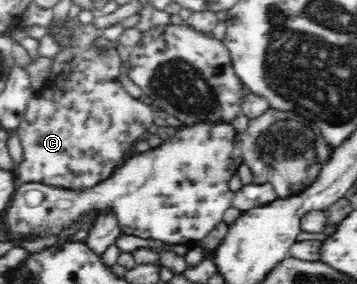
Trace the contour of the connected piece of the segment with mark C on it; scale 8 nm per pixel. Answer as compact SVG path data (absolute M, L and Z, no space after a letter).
M75 21L72 46L60 42L62 51L53 59L51 75L53 84L44 84L28 102L24 120L17 130L23 146L24 159L17 164L17 178L23 181L39 182L49 187L83 193L99 187L101 182L113 174L113 168L121 162L126 150L153 124L153 110L148 101L135 99L125 91L119 75L123 63L117 49L99 50L92 46L93 40L101 36L101 30L93 24L81 25Z

